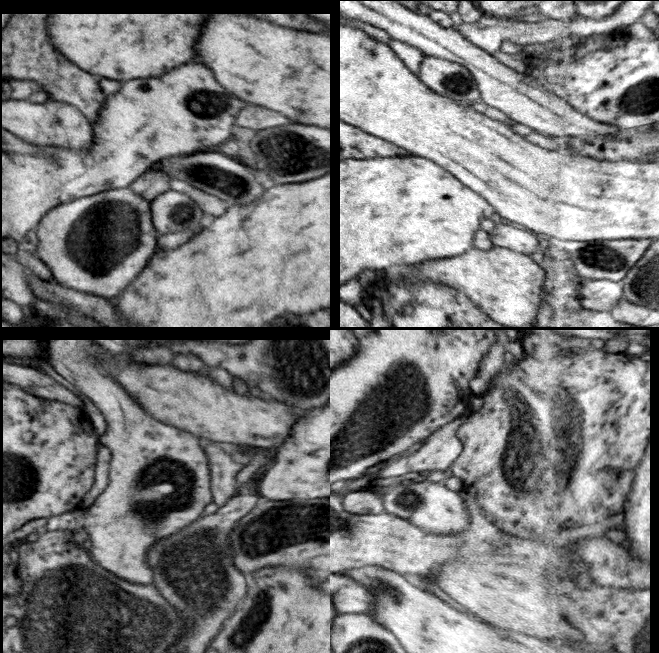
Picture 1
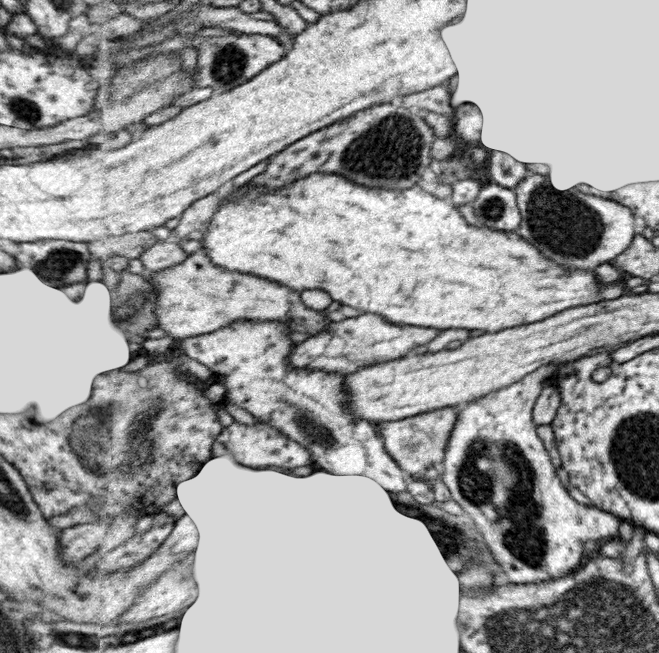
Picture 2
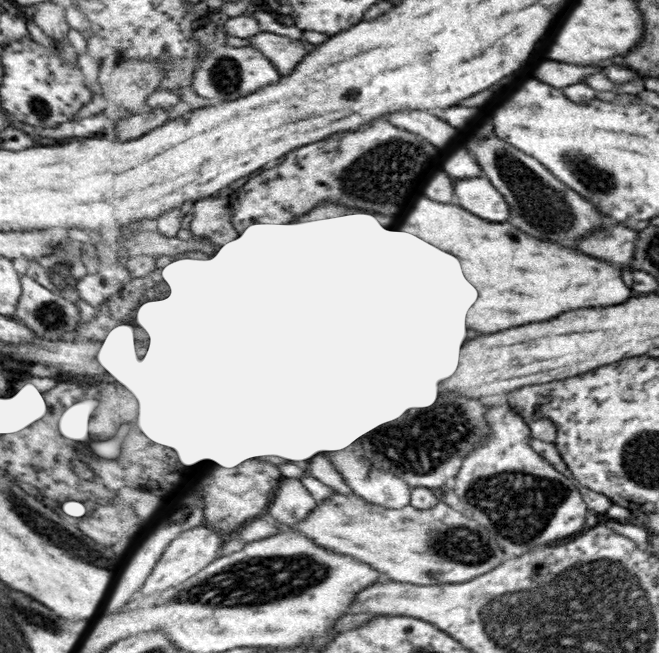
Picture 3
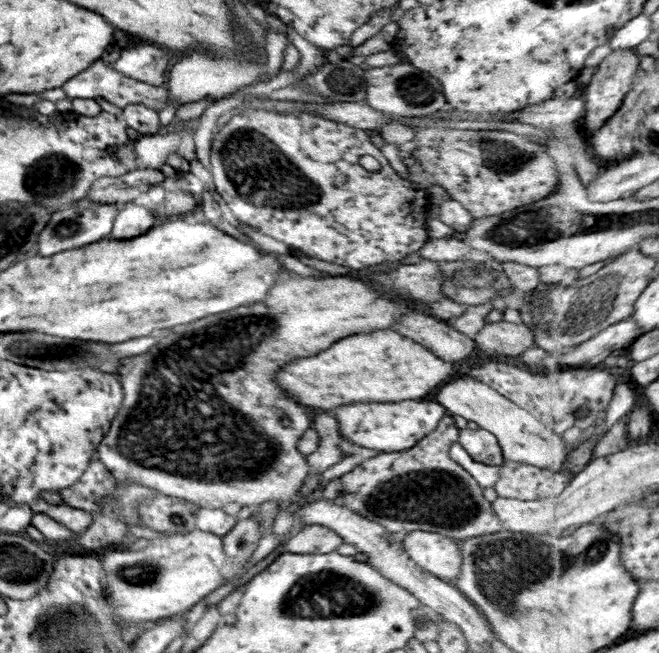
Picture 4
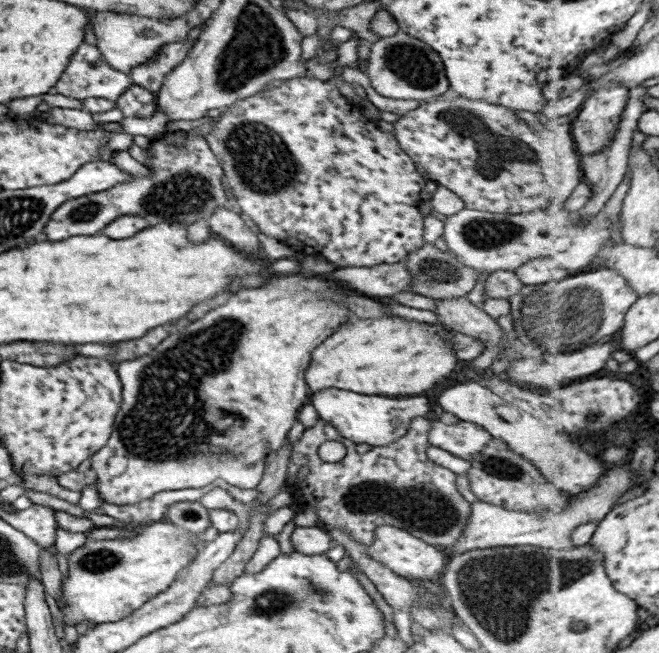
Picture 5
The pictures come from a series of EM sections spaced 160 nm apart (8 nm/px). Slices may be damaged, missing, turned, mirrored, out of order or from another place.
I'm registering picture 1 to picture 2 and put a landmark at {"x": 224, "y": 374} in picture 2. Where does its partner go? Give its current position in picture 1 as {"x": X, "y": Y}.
{"x": 452, "y": 376}

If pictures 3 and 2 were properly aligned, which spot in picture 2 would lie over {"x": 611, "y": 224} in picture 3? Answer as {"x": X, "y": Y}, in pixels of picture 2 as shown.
{"x": 626, "y": 232}

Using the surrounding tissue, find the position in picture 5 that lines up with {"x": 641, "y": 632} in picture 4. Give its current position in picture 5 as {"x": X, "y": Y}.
{"x": 640, "y": 637}

